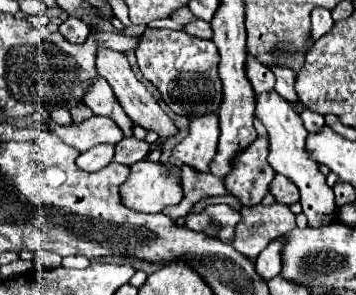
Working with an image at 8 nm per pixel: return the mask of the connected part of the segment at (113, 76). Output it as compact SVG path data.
M100 48L96 52L96 68L98 68L98 74L108 80L108 84L112 86L112 90L114 90L116 98L120 100L124 112L130 116L130 120L134 124L140 124L146 130L154 130L160 138L170 138L170 136L176 136L178 134L178 128L174 126L174 122L162 112L162 108L158 106L158 102L152 98L152 94L134 76L134 72L132 72L132 68L130 68L130 64L128 64L128 60L126 60L126 56L122 52Z

